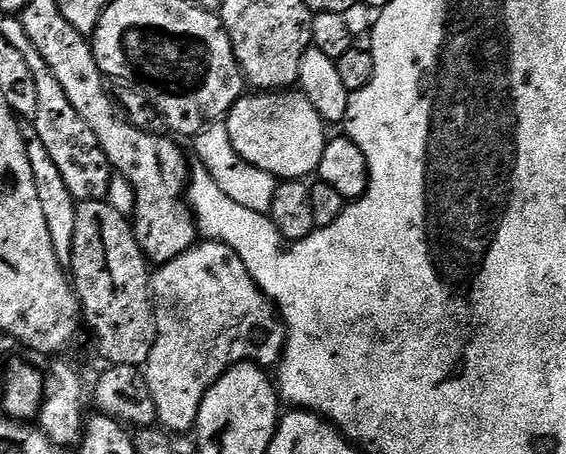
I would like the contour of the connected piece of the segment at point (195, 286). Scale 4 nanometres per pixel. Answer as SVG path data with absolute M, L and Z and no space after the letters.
M201 240L183 256L162 262L151 274L151 302L155 307L155 337L147 363L151 400L155 400L157 422L166 431L188 435L196 427L203 396L227 372L230 366L251 362L262 368L273 368L285 353L287 327L279 317L273 301L255 284L247 264L236 252L216 240Z

